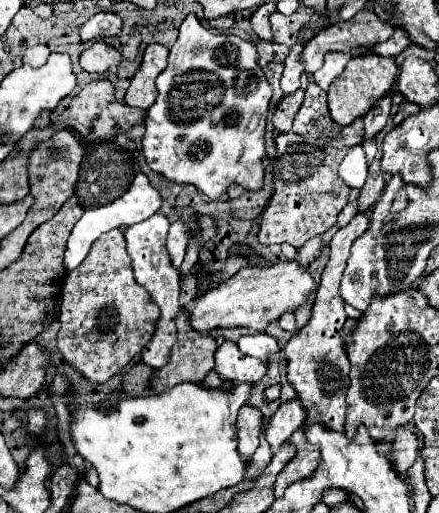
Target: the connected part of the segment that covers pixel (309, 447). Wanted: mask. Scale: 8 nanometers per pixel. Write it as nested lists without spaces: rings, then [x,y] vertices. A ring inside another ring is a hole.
[[[302,429],[294,431],[294,435],[290,437],[290,443],[296,447],[296,455],[288,461],[288,465],[276,477],[276,485],[274,485],[276,497],[282,497],[288,485],[310,477],[320,465],[320,447],[308,443]]]

